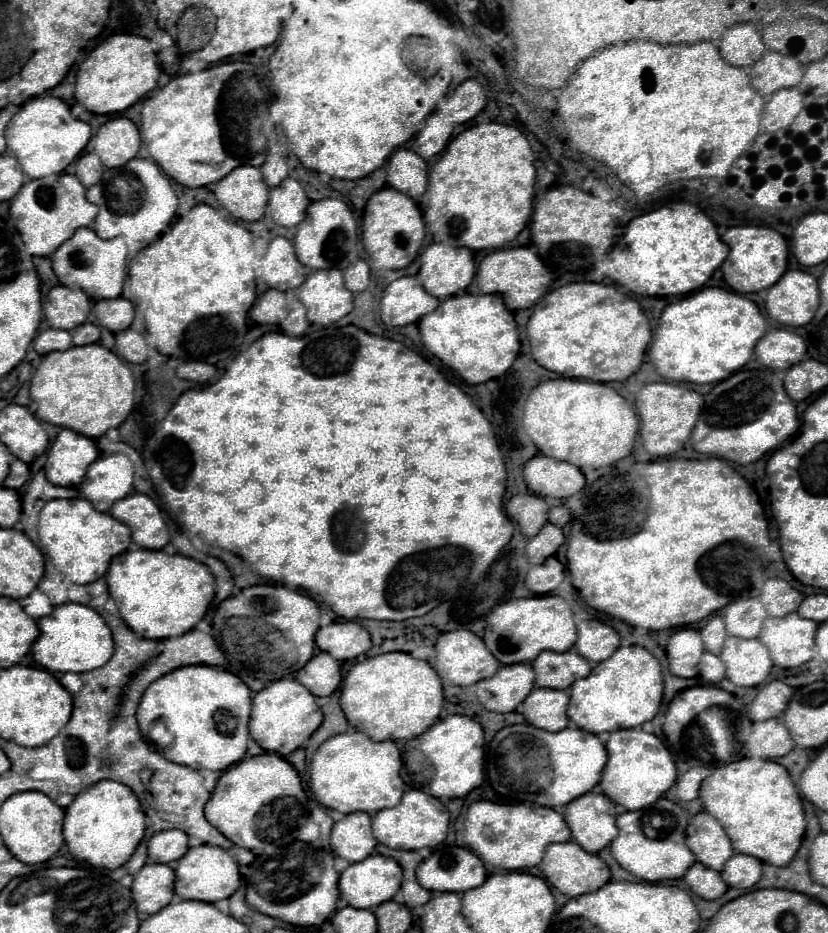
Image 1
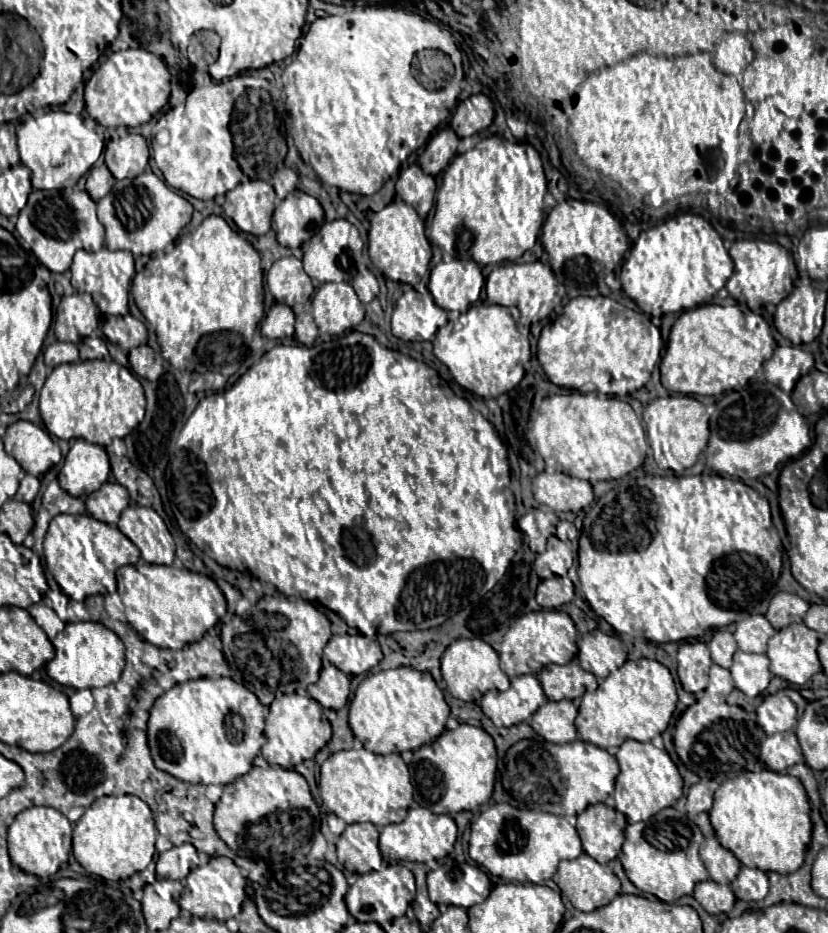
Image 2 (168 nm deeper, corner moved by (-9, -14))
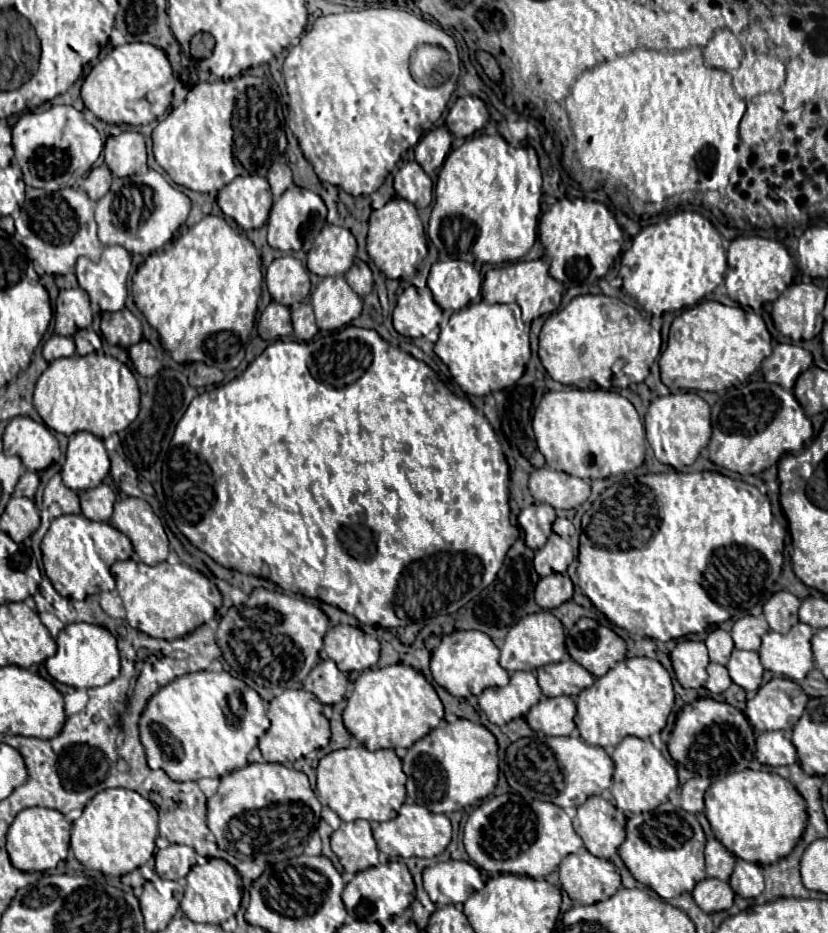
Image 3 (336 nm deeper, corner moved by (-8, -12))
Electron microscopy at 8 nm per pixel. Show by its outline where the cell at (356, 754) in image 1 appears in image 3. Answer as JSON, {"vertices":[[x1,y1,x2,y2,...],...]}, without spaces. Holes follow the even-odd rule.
{"vertices":[[364,746,334,750,320,760,316,776,316,790,320,800,328,804,344,822,358,818,364,818,368,822,392,820,406,798,406,776,402,772,402,762,394,750,370,752]]}

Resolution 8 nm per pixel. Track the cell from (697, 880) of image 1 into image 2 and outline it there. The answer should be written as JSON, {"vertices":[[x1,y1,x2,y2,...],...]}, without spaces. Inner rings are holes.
{"vertices":[[713,880,699,882,695,886,695,900,703,906,705,912,709,914,721,914,721,912,731,912,735,906,735,896,729,886,717,884]]}

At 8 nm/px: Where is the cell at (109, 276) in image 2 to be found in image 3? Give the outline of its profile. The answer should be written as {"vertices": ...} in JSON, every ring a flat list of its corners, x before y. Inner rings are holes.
{"vertices":[[106,246,98,262,92,262,88,258,78,258,78,262,76,262,78,284,80,284,80,288,84,288,88,292,90,302,100,306,100,310,118,312,118,310,124,308,124,302,126,302,126,296,128,296,126,280,128,280,130,266,132,266,130,254,122,246]]}

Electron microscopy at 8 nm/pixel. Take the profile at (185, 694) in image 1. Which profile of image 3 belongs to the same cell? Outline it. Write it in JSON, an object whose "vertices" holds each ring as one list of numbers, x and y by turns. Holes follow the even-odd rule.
{"vertices":[[190,672,174,678,162,686,146,704,138,728,140,740,146,750,148,766,152,770,164,770,172,780,200,780,200,778,220,778,226,772,246,766,246,756,258,744,258,738,268,730,270,720,266,716,264,700,256,690,246,686,242,680,230,676,228,672]]}

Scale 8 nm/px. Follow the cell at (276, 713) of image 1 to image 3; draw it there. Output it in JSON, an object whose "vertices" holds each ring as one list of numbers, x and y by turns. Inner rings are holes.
{"vertices":[[284,690,270,702,268,718,270,728,258,742,266,762,278,762,290,768,294,760,314,752,316,748,324,748,330,742,330,722,322,714,322,704,308,690]]}

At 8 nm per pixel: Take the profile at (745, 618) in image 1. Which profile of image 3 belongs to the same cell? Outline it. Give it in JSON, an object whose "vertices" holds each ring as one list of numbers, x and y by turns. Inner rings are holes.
{"vertices":[[744,616,736,620,732,628,732,640,734,646,740,650,758,650,760,648,760,638,768,632,768,624,764,618,756,616]]}

